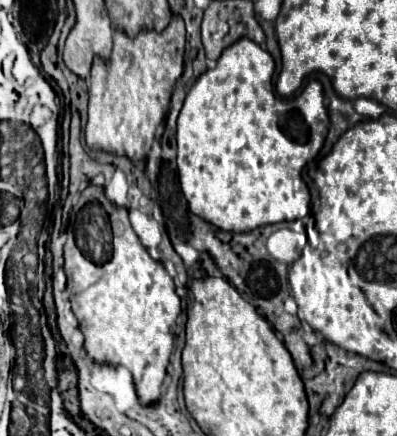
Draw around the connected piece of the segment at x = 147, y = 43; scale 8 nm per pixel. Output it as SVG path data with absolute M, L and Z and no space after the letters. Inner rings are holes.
M173 16L163 32L141 30L135 38L127 36L123 30L113 28L113 50L109 62L95 56L89 78L89 120L85 128L85 138L89 148L99 148L117 156L129 156L133 162L141 162L155 140L155 130L161 124L170 106L173 86L183 74L183 52L185 52L185 24L181 16Z

